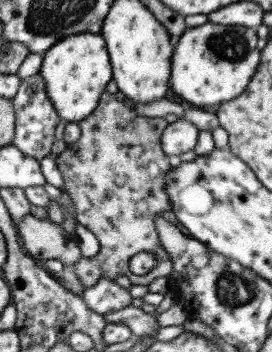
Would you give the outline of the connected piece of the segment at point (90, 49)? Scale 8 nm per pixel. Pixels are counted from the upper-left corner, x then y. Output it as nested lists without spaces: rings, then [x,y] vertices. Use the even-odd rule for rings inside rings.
[[[91,33],[72,34],[52,44],[42,54],[42,58],[38,73],[59,118],[76,123],[91,114],[105,85],[112,79],[103,37]]]

